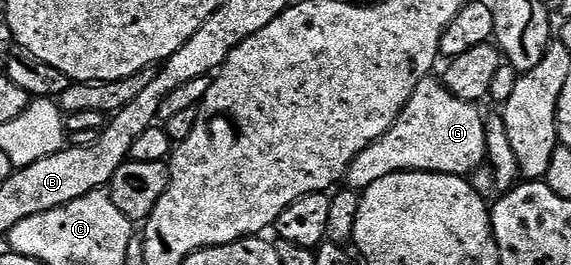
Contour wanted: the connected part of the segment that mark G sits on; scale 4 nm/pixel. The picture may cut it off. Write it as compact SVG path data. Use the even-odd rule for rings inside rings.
M434 78L422 79L392 129L353 159L345 178L351 188L371 187L380 177L397 171L435 171L466 177L486 163L484 115L475 104L453 95L441 78Z

